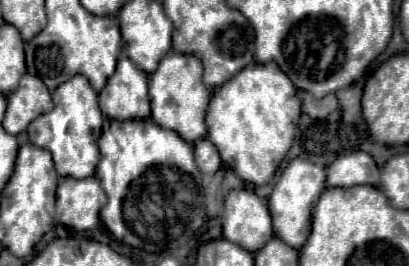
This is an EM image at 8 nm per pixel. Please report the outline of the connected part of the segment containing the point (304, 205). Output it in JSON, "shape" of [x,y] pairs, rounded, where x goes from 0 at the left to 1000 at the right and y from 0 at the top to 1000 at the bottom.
{"shape":[[[736,590],[707,605],[707,620],[682,658],[682,680],[667,703],[667,726],[658,733],[658,801],[667,816],[667,868],[672,883],[697,906],[702,921],[736,936],[741,914],[756,891],[760,861],[760,786],[775,763],[775,741],[795,711],[795,635],[756,613]]]}

